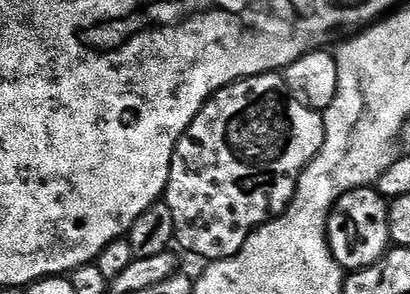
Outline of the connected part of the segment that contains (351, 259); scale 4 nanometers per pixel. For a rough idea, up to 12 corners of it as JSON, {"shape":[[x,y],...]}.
{"shape":[[375,186],[347,191],[328,218],[345,272],[387,255],[389,200]]}

